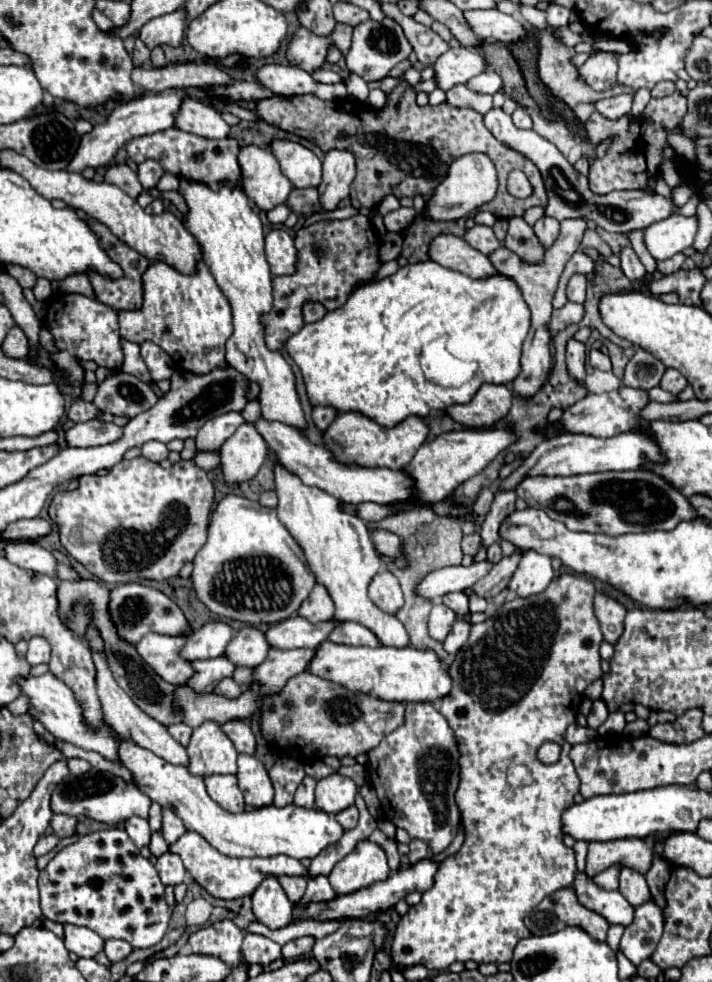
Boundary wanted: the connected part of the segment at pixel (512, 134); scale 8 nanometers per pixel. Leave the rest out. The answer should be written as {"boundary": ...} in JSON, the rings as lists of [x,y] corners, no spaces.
{"boundary":[[[490,109],[484,115],[484,125],[488,127],[488,131],[498,141],[502,141],[504,145],[516,149],[518,153],[526,155],[530,161],[536,163],[536,167],[540,169],[540,173],[544,177],[546,191],[548,191],[548,205],[546,205],[546,213],[544,213],[548,217],[554,217],[558,221],[570,219],[570,217],[588,217],[588,219],[596,221],[598,227],[604,227],[606,231],[630,233],[634,229],[646,229],[650,223],[662,221],[662,219],[670,217],[676,211],[676,205],[674,205],[672,199],[662,197],[658,193],[640,191],[640,189],[632,189],[632,191],[610,191],[606,195],[592,193],[590,187],[588,187],[588,179],[584,175],[580,175],[566,161],[566,157],[556,149],[556,145],[552,145],[544,137],[540,137],[536,131],[518,129],[512,123],[512,117],[506,115],[502,109]]]}

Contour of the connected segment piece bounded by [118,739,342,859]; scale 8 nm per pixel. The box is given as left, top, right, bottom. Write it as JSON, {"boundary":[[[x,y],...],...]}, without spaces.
{"boundary":[[[120,739],[118,757],[132,773],[132,781],[140,791],[154,799],[160,807],[172,809],[186,825],[188,831],[200,833],[212,847],[228,857],[272,857],[272,855],[290,855],[294,859],[316,857],[326,845],[336,843],[342,837],[342,827],[324,811],[302,809],[296,805],[286,807],[262,807],[250,809],[244,813],[228,813],[216,801],[210,799],[206,785],[200,777],[188,773],[186,767],[172,765],[152,751],[132,743],[130,739]]]}

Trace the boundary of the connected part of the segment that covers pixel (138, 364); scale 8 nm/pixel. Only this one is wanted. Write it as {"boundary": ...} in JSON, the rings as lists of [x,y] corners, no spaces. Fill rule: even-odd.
{"boundary":[[[122,339],[122,351],[124,351],[124,363],[120,369],[124,373],[130,373],[130,375],[142,379],[144,383],[150,383],[152,379],[150,379],[148,367],[146,367],[146,363],[142,363],[142,357],[140,357],[140,345]]]}

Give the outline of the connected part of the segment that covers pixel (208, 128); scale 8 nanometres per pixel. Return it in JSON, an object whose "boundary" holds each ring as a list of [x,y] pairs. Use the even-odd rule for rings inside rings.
{"boundary":[[[186,99],[182,103],[176,127],[206,139],[224,139],[230,135],[230,125],[220,117],[220,113],[196,99]]]}

